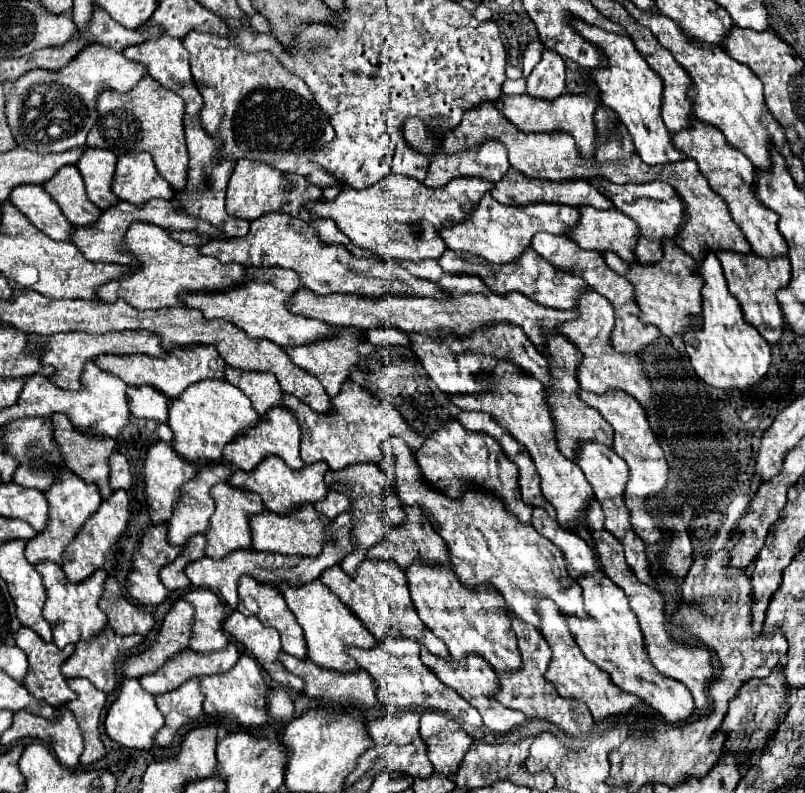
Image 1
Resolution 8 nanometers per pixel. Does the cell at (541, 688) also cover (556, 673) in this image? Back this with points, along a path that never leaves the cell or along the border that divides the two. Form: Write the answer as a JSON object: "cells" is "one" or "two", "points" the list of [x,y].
{"cells":"two","points":[[539,628],[552,651],[547,672],[544,674],[545,679],[557,688],[558,694],[561,694],[562,698],[578,699],[585,703],[595,722]]}

